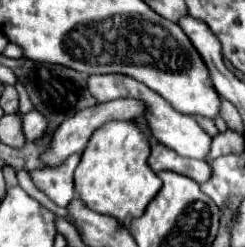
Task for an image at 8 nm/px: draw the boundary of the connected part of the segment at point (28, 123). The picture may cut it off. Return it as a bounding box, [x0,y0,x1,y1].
[22,110,48,142]

